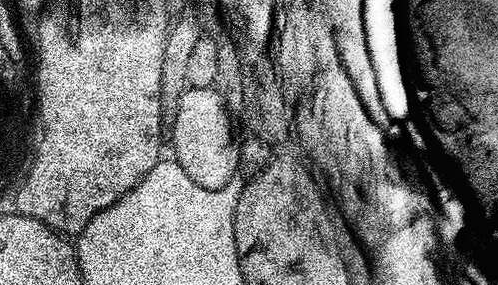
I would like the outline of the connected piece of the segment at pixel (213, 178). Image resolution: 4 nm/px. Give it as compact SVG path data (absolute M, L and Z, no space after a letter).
M188 88L174 103L175 119L171 122L173 160L185 168L193 184L216 190L225 188L239 170L238 145L231 146L231 114L223 95L215 88Z

